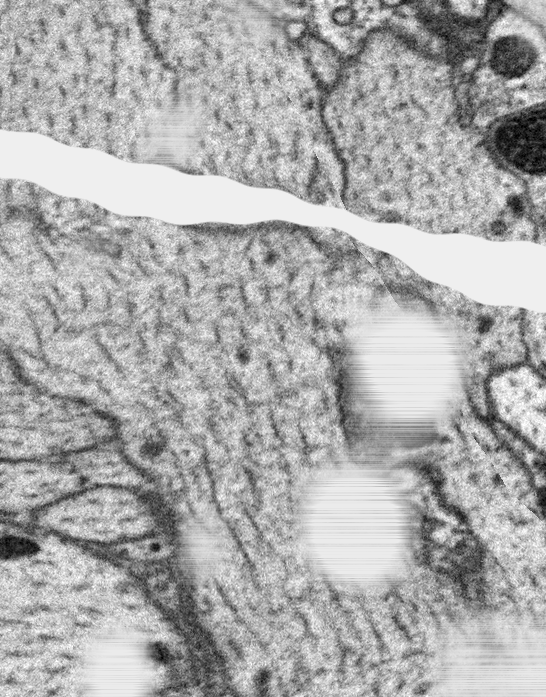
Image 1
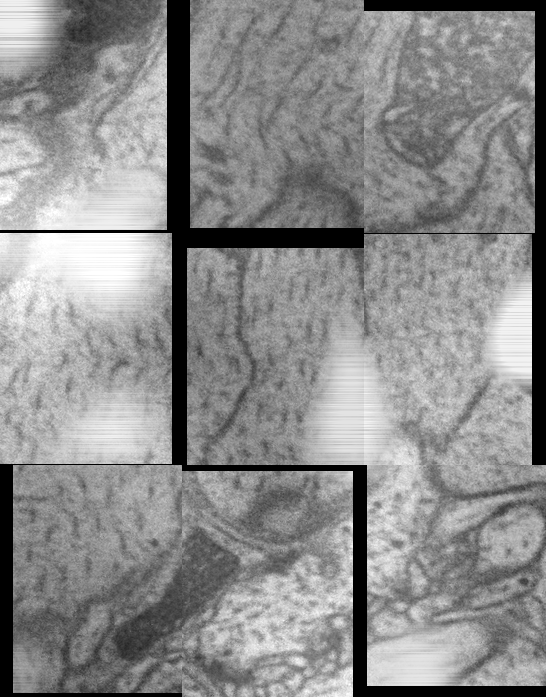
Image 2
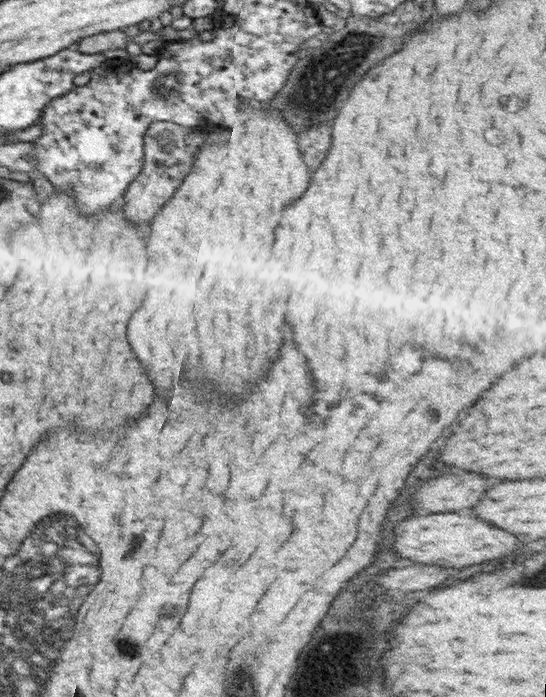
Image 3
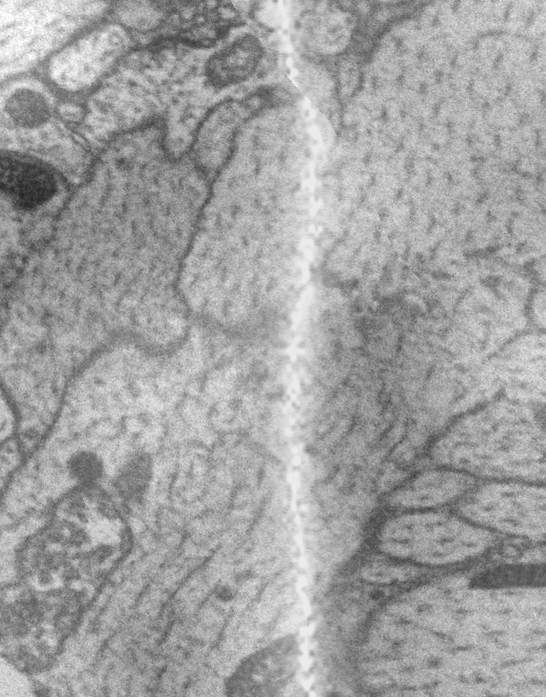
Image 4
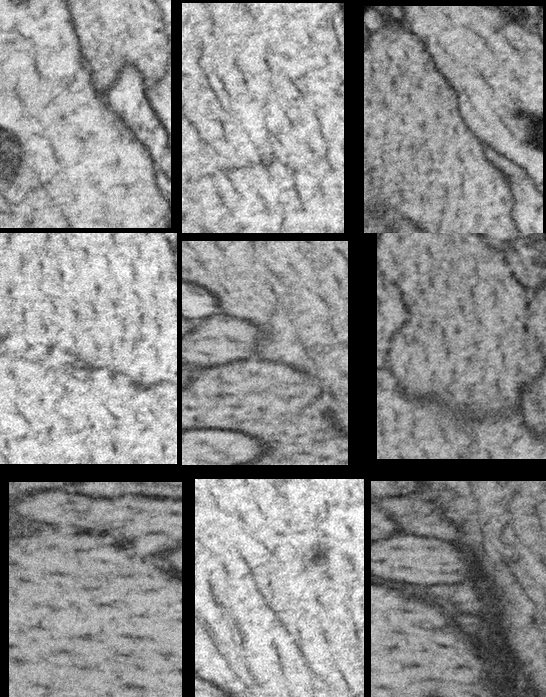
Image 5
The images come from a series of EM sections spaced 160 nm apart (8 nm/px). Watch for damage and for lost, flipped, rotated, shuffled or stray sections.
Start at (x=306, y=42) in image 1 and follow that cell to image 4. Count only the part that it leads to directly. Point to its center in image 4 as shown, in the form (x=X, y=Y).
(x=212, y=144)

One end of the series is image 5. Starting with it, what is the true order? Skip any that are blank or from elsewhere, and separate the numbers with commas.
5, 1, 4, 3, 2

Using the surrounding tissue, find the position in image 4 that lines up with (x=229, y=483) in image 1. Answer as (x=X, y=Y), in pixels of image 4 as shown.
(x=271, y=532)

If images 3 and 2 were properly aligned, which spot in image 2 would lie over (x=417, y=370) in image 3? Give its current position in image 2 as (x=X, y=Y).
(x=84, y=307)

